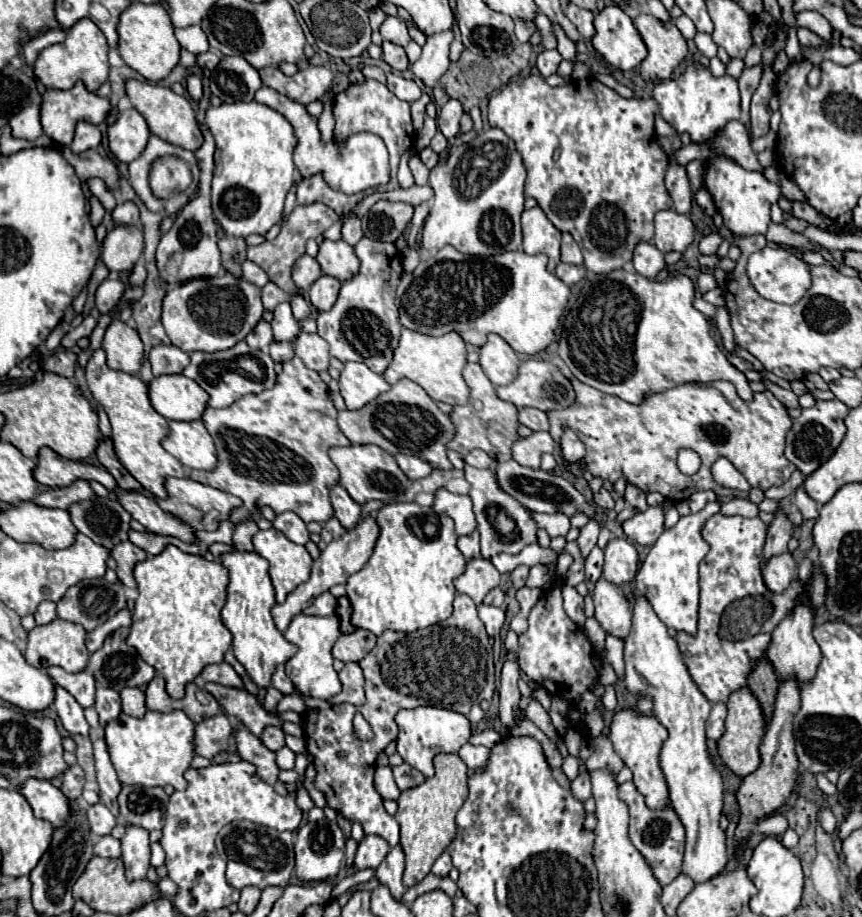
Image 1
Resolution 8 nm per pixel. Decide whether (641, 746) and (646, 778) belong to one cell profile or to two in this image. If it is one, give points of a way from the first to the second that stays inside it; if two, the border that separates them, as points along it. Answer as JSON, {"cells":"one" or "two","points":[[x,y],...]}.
{"cells":"one","points":[[642,762]]}

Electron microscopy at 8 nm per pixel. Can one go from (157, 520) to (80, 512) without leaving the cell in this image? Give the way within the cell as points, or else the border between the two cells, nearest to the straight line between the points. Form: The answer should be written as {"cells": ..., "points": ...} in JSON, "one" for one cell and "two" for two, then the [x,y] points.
{"cells":"two","points":[[114,497],[117,500],[117,503],[123,506],[123,509],[125,509],[125,511],[130,512],[132,520]]}

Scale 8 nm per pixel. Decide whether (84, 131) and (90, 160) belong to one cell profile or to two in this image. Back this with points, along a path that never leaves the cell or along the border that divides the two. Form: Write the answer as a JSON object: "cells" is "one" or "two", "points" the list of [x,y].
{"cells":"two","points":[[70,146],[70,148],[75,153],[78,154],[84,153],[85,151],[94,148],[97,149]]}

